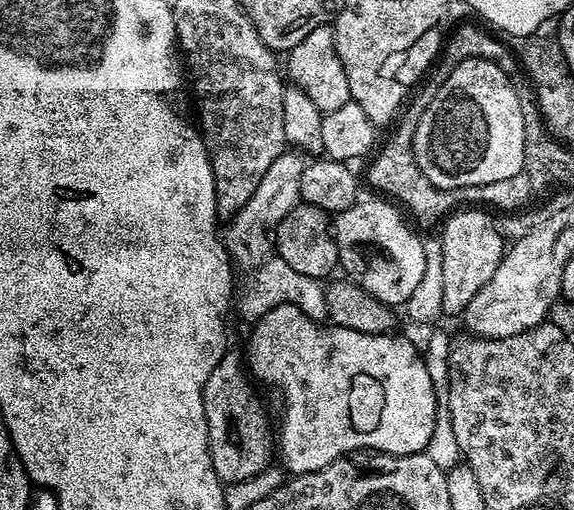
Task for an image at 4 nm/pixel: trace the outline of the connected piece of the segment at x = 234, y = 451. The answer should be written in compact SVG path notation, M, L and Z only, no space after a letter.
M233 352L223 354L202 389L212 468L224 484L246 481L261 473L272 462L270 418L261 400L250 398L251 379L244 369L243 359L239 358Z

